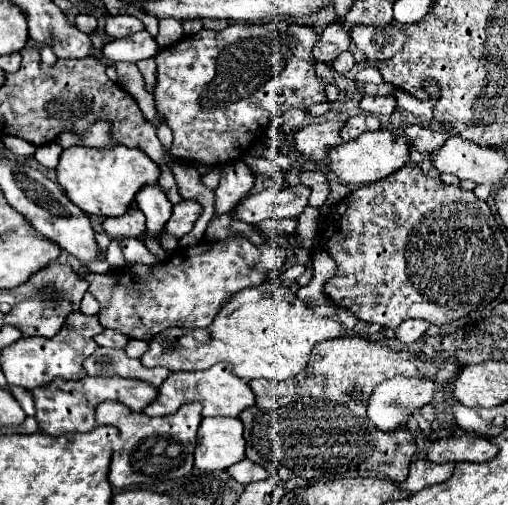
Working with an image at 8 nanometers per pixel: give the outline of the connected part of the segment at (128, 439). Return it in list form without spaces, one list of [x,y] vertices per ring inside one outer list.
[[[103,401],[95,411],[95,419],[97,425],[113,425],[121,431],[121,437],[113,449],[109,469],[109,481],[115,489],[179,479],[193,469],[193,451],[197,443],[197,429],[201,423],[201,405],[187,403],[173,415],[149,417],[145,413],[133,413],[117,401]]]

